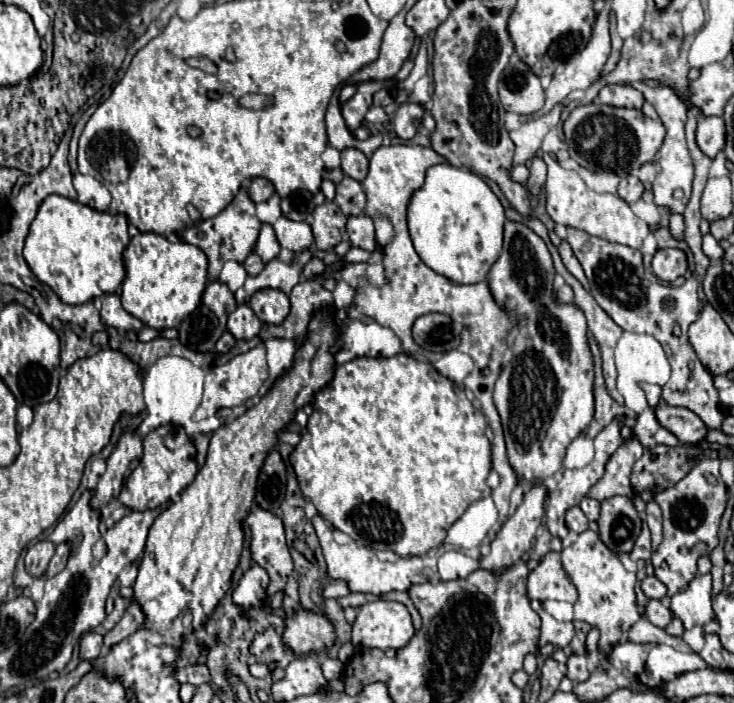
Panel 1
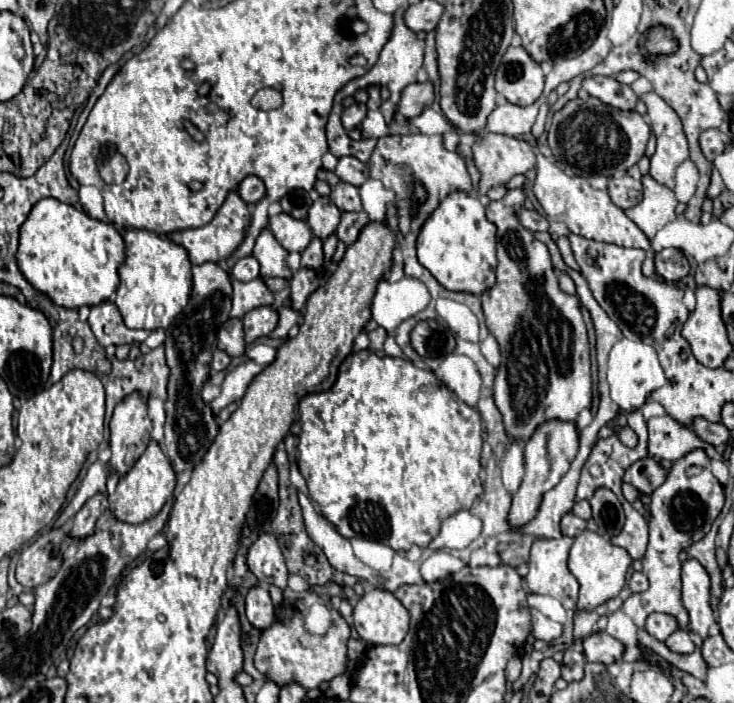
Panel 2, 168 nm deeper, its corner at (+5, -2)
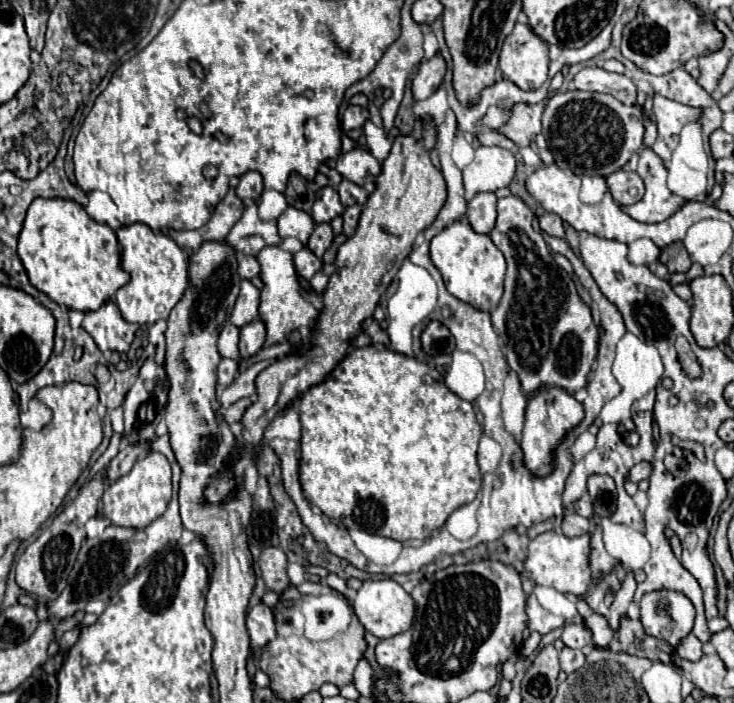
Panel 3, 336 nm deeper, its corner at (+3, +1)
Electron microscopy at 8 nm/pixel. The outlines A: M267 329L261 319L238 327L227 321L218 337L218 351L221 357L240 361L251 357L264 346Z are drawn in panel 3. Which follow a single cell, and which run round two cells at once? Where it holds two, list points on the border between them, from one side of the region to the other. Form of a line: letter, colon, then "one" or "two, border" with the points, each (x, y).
A: two, border (240, 327), (238, 351), (241, 357)

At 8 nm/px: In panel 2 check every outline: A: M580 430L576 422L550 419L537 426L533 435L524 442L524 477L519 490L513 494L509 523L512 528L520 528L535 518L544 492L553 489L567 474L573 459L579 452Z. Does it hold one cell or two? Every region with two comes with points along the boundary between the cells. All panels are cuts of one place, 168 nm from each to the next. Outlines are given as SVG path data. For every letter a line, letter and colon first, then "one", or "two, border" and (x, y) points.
A: one

